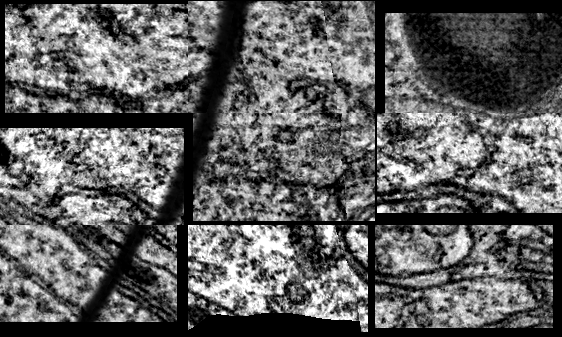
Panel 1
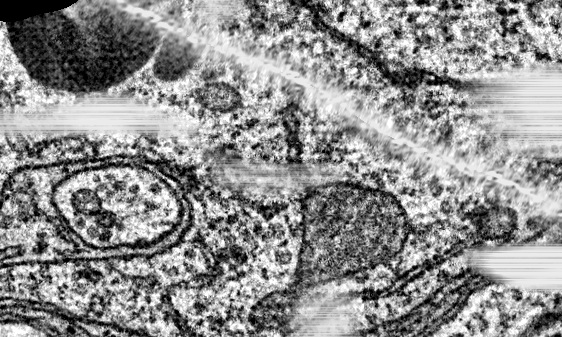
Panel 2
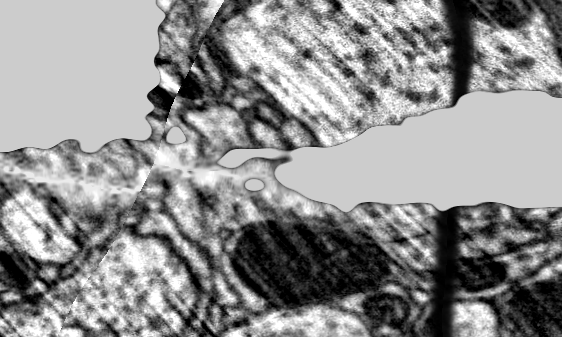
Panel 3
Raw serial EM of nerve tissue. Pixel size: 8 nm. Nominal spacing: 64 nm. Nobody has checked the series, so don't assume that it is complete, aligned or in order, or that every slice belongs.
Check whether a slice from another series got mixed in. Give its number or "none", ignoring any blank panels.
3

